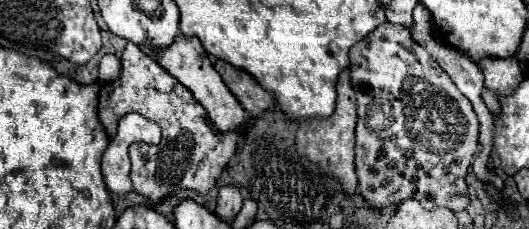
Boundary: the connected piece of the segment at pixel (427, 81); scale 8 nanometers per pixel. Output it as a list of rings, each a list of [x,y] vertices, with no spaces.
[[[384,22],[350,48],[350,80],[356,92],[356,174],[362,198],[374,208],[414,198],[426,210],[444,206],[464,212],[470,204],[466,174],[478,150],[478,118],[440,64],[412,40],[406,26]]]

